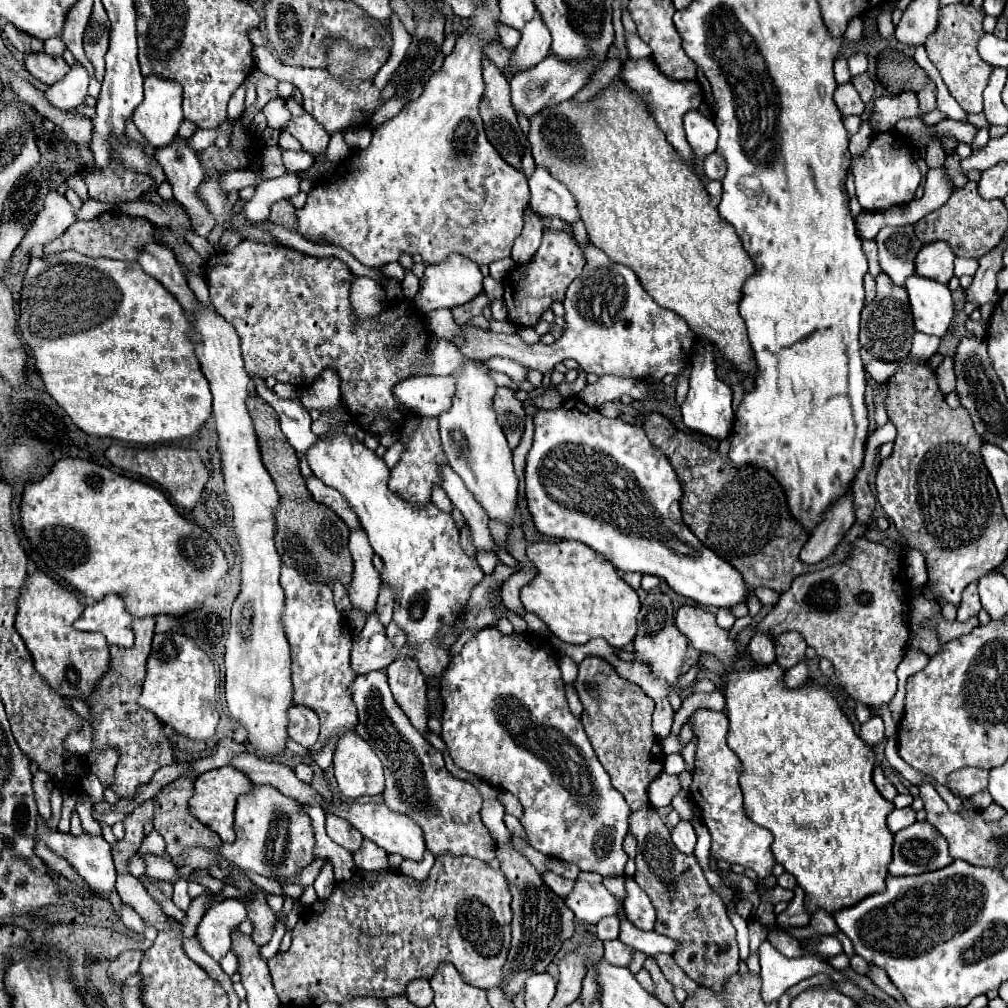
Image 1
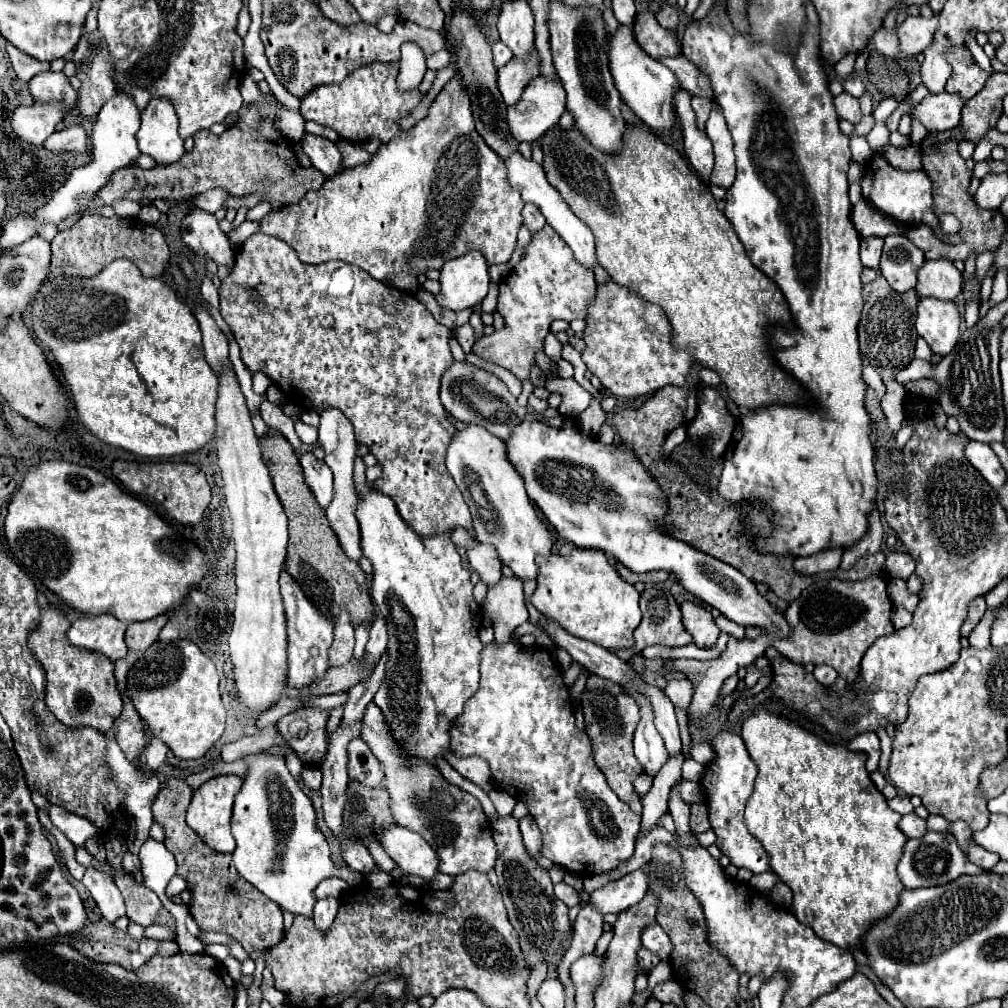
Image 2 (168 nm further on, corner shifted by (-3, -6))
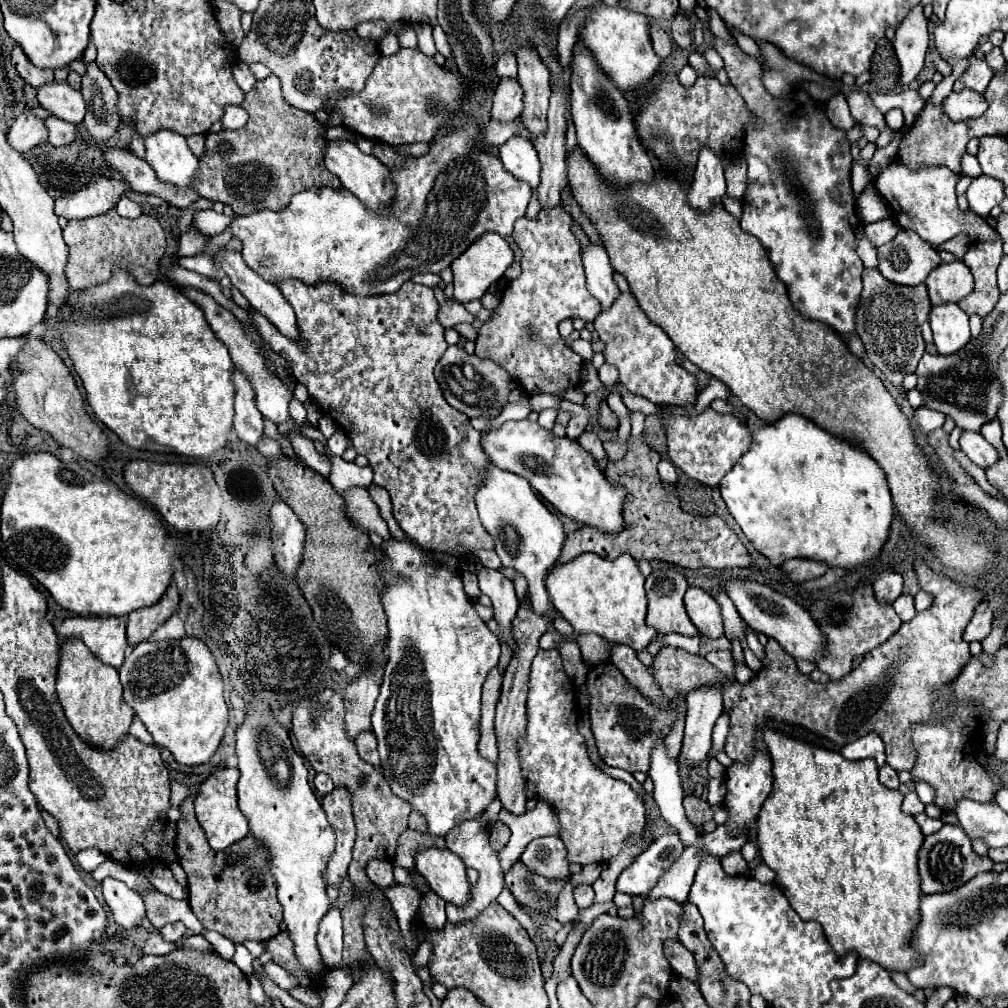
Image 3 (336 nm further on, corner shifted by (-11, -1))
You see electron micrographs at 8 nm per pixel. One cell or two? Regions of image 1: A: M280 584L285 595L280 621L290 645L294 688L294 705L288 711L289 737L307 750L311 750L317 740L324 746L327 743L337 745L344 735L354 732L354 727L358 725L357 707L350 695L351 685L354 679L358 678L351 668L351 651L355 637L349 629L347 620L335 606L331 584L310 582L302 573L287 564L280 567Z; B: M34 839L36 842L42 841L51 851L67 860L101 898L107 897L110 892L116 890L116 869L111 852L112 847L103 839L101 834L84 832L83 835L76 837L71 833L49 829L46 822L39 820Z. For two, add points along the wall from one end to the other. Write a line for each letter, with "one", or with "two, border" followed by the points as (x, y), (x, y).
A: two, border (294, 704), (303, 704), (317, 715), (319, 720), (318, 739)
B: one

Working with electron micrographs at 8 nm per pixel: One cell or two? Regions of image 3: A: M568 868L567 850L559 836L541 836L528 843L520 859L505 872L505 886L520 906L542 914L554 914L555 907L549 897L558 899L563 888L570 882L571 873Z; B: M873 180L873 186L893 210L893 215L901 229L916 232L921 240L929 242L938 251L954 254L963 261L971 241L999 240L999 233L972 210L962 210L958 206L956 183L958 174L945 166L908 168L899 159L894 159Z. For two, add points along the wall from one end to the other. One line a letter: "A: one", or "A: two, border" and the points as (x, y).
A: two, border (519, 860), (546, 877), (568, 877)
B: two, border (971, 240), (967, 236), (959, 235), (938, 243), (935, 247)

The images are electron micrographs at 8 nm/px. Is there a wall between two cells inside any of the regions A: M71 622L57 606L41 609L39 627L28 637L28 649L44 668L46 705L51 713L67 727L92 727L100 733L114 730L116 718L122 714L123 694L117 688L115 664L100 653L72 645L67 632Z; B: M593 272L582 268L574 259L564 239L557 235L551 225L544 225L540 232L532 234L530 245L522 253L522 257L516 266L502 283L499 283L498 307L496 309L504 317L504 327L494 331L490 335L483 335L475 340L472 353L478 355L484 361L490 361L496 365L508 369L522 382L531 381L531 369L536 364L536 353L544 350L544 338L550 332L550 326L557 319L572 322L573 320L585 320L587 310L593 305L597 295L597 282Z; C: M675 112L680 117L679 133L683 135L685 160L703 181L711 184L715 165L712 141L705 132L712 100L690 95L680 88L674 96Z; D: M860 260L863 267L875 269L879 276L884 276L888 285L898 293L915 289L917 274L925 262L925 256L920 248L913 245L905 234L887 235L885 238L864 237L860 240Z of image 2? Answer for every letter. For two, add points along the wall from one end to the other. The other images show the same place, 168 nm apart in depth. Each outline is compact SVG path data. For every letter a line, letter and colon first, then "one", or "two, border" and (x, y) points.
A: one
B: one
C: two, border (693, 96), (690, 99), (690, 105), (695, 115), (695, 125), (704, 132)
D: two, border (884, 238), (878, 264), (879, 271)

